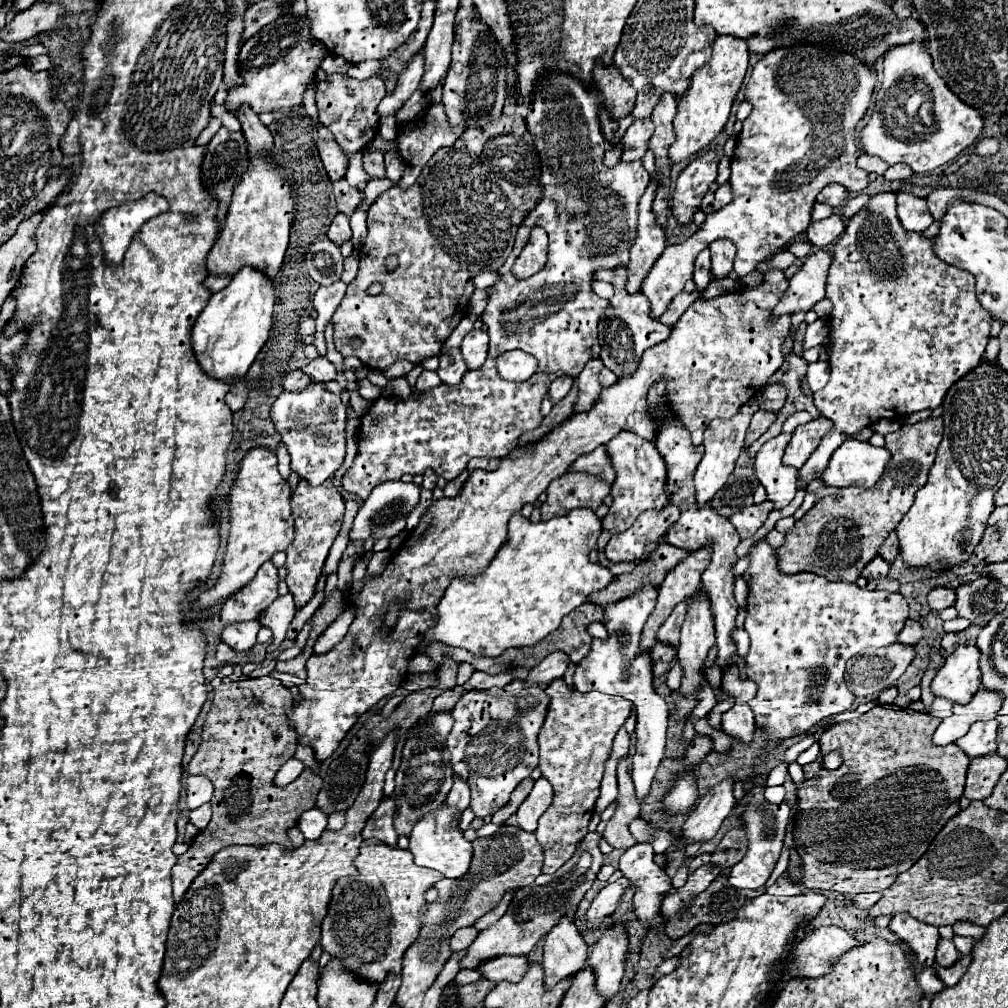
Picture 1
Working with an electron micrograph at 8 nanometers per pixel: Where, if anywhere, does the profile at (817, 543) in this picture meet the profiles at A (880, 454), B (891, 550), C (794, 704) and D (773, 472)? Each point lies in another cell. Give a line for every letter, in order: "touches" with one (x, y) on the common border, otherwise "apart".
A: touches (879, 479)
B: touches (884, 540)
C: touches (808, 571)
D: apart

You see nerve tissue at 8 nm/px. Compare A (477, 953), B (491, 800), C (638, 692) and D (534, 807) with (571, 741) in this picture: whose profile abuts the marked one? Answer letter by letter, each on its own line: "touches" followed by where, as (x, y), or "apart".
A: touches (569, 859)
B: touches (541, 725)
C: touches (606, 694)
D: touches (551, 801)

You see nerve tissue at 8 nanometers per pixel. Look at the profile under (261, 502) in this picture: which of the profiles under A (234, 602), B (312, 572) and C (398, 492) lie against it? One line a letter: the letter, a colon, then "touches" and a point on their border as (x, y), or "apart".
A: touches (247, 583)
B: touches (294, 523)
C: apart

